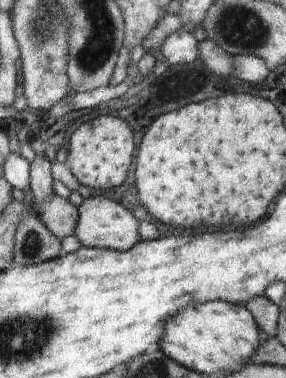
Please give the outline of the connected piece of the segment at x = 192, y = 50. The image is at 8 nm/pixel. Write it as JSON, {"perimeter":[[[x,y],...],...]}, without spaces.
{"perimeter":[[[175,31],[163,41],[159,50],[172,65],[188,64],[198,58],[198,43],[193,33]]]}

